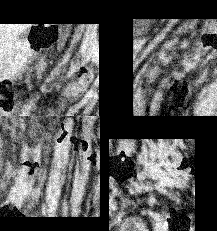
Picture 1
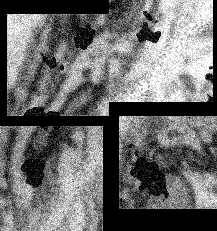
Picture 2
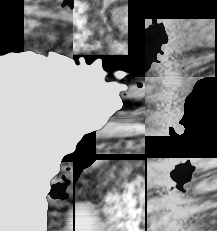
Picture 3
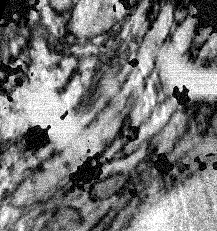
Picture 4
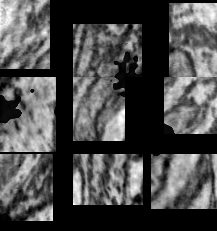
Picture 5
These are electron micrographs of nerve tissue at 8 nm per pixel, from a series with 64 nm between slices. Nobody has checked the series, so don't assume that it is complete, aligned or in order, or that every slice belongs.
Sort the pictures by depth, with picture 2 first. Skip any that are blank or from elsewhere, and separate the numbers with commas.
2, 5, 1, 4, 3

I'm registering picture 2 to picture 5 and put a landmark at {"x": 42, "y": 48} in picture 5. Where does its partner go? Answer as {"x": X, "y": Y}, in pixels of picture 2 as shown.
{"x": 65, "y": 80}

